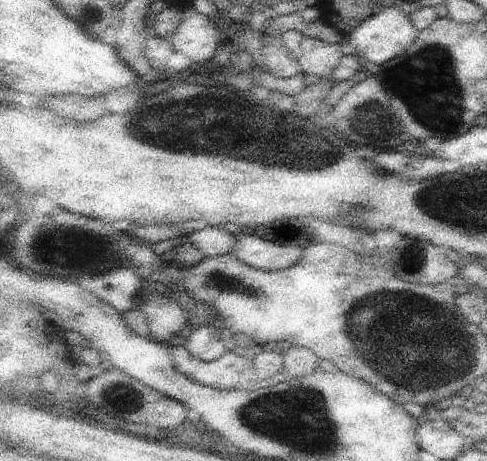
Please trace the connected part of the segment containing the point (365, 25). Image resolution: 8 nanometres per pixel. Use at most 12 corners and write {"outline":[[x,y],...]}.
{"outline":[[392,7],[364,19],[348,41],[369,64],[400,56],[419,30]]}

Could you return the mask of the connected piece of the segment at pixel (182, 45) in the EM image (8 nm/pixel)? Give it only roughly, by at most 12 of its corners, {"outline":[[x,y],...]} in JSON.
{"outline":[[186,4],[172,46],[210,62],[225,45],[217,23]]}

